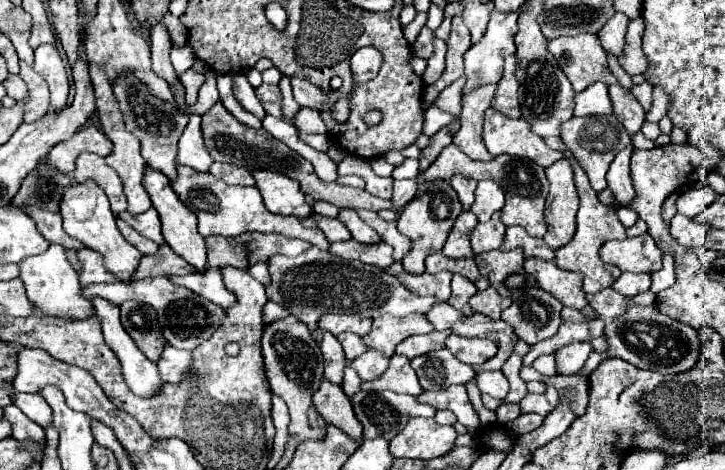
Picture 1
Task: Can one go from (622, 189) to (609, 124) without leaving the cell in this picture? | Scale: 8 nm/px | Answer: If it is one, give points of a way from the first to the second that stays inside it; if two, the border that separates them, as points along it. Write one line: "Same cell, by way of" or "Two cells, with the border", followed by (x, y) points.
Two cells, with the border (608, 188), (606, 176), (611, 163), (613, 163), (619, 151), (632, 144)

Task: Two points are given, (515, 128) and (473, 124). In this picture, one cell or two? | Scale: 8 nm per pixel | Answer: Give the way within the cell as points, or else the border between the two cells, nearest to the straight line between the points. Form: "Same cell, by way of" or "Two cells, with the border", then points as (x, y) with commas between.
Two cells, with the border (491, 106), (487, 109), (487, 112), (485, 113), (482, 136), (487, 151), (489, 151), (489, 153), (494, 158)

